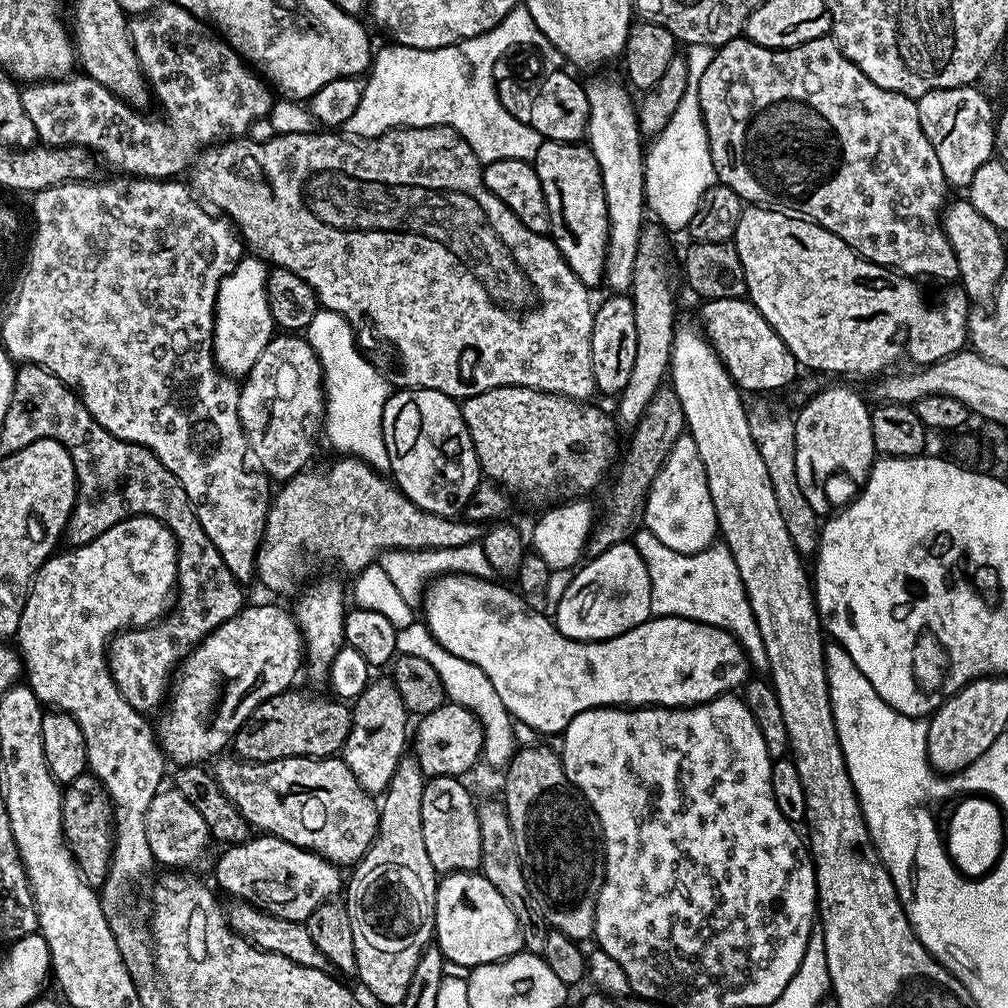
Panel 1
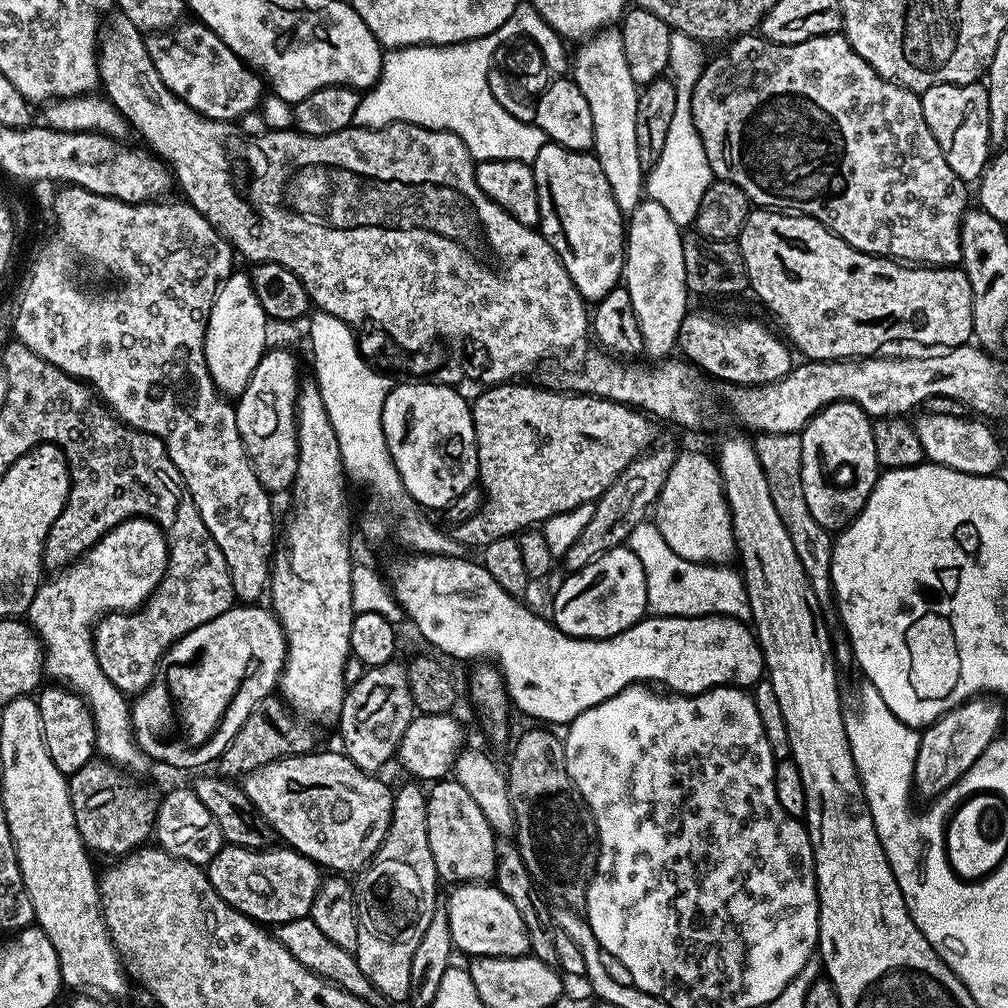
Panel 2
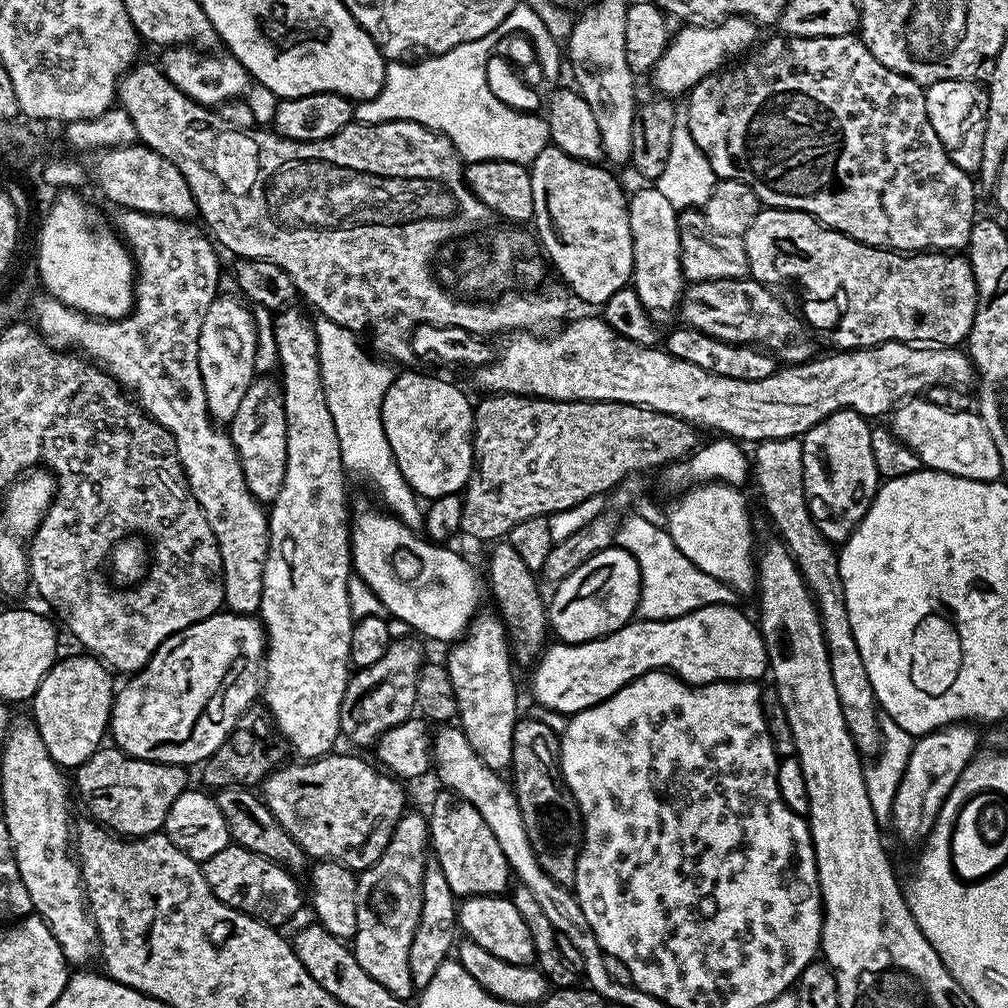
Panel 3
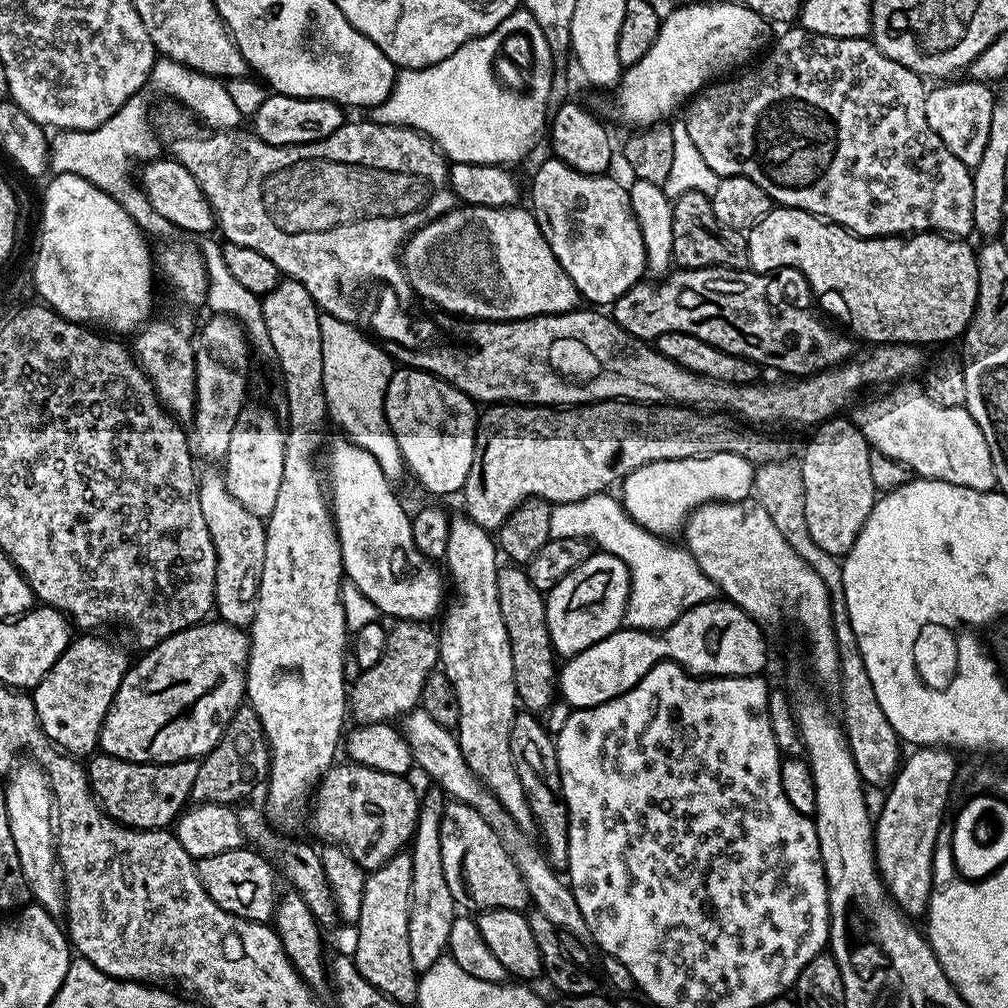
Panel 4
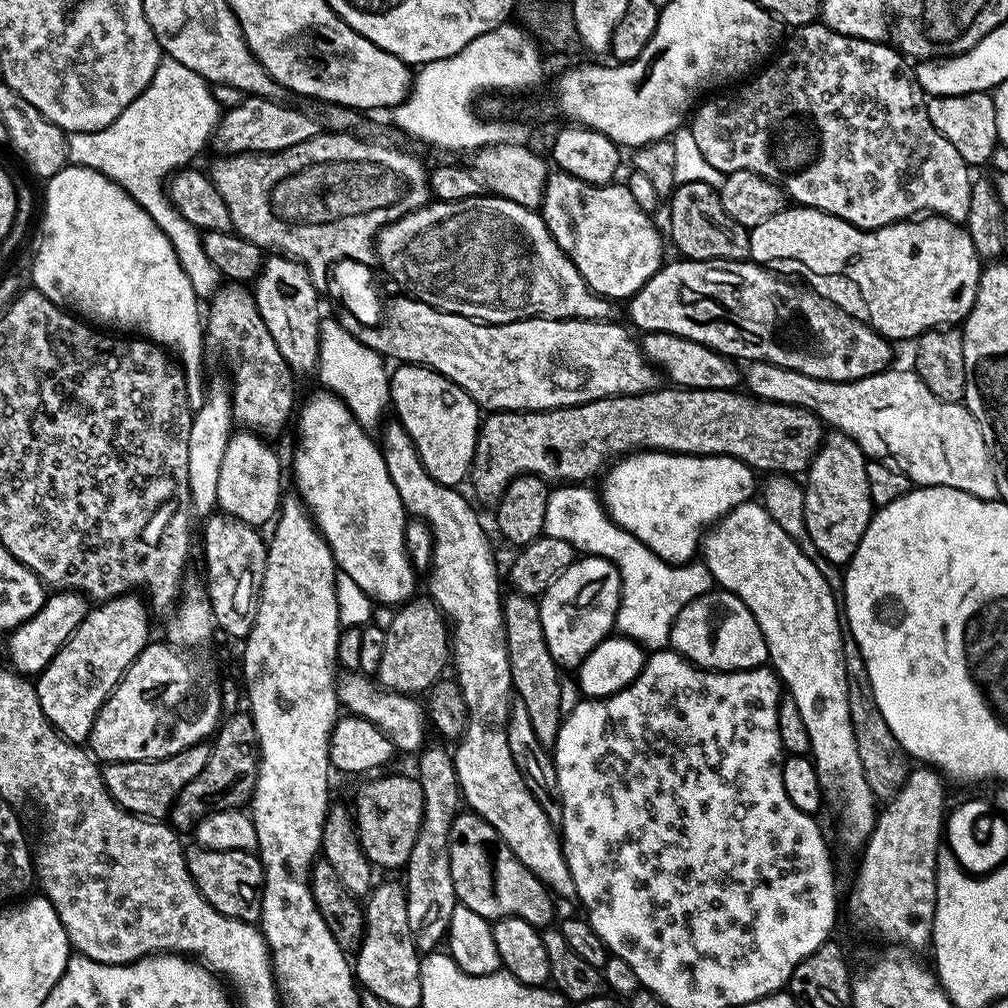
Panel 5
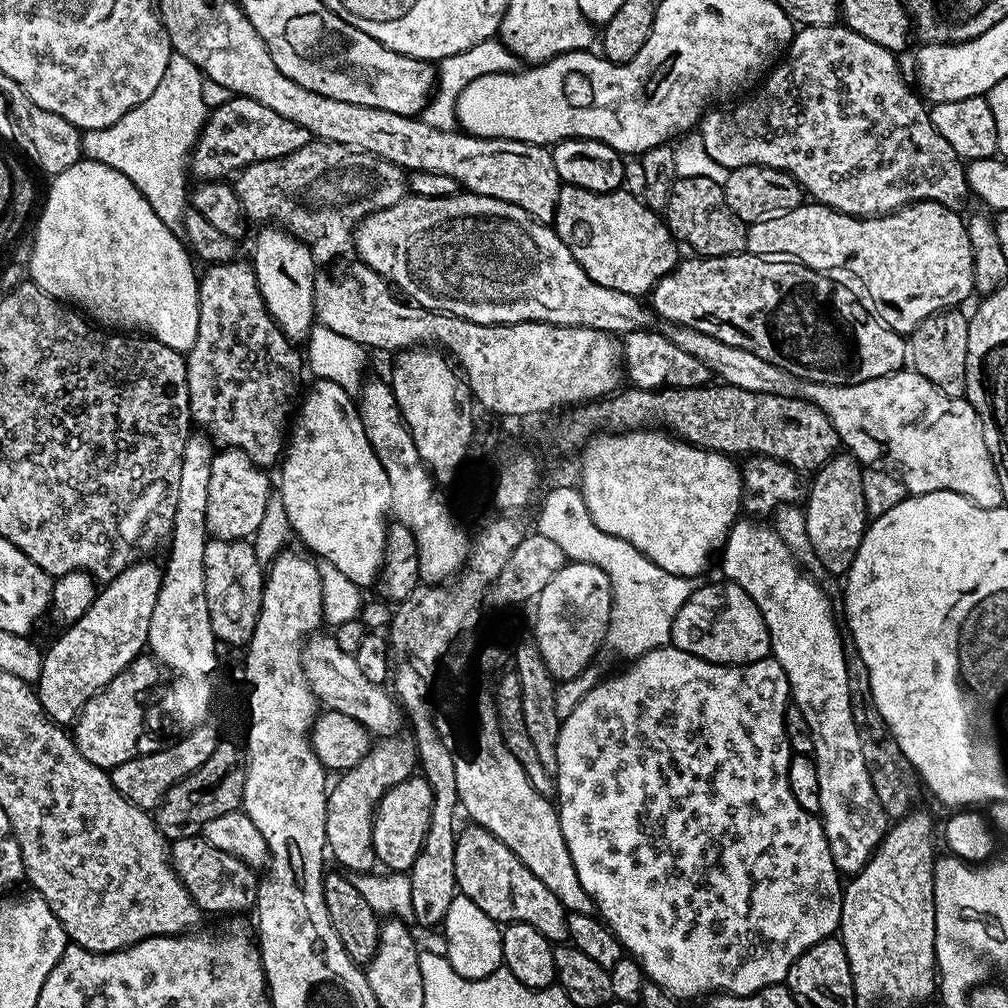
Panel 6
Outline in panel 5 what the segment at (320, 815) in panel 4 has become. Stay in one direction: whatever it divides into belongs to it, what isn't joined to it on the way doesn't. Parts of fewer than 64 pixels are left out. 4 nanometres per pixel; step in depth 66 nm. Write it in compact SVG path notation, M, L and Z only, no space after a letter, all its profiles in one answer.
M380 776L368 778L356 796L354 807L354 820L358 825L356 836L360 840L366 858L377 869L396 868L403 869L410 858L410 850L414 850L414 838L418 838L418 826L422 826L422 786L419 779L408 776Z

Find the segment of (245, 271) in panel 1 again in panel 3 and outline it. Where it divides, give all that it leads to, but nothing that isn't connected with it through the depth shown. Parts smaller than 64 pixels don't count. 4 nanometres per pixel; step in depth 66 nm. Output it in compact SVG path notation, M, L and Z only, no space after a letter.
M221 295L212 303L210 310L206 310L206 318L202 318L202 330L198 334L198 366L202 370L202 384L206 386L208 413L217 422L231 422L234 414L238 414L238 406L242 398L246 398L246 390L256 376L256 324L253 309L243 299L240 300Z

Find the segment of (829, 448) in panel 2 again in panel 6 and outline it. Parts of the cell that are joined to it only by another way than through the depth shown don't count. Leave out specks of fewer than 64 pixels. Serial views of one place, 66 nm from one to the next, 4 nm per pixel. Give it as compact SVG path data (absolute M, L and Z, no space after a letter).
M837 454L825 462L811 477L810 489L803 505L806 518L806 534L810 534L810 546L818 554L818 562L837 578L843 577L854 566L858 546L868 529L870 517L866 510L866 498L862 498L862 474L864 468L851 454Z

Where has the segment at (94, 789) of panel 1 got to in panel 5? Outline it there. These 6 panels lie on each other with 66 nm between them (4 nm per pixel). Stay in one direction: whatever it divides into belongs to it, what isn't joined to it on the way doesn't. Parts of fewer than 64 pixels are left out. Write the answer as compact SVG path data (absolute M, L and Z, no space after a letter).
M203 743L161 760L105 763L102 768L104 788L126 811L136 816L147 816L149 820L163 821L171 813L172 803L178 798L182 786L186 786L190 778L195 778L202 766L206 766L206 758L210 758L210 747Z

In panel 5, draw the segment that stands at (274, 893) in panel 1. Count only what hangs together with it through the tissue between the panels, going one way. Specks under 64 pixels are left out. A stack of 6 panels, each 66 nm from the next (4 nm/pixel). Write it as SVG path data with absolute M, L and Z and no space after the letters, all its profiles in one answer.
M192 846L187 849L188 873L198 886L202 898L222 914L235 920L256 922L262 910L262 890L264 889L264 867L255 851L210 850Z

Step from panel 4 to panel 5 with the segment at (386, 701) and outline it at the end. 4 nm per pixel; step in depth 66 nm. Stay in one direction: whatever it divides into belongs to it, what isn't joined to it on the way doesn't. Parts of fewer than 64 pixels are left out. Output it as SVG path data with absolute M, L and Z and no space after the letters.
M413 598L397 607L392 621L386 624L386 647L382 662L375 672L381 688L401 694L427 693L428 689L445 675L444 667L450 664L450 625L440 607L431 599Z

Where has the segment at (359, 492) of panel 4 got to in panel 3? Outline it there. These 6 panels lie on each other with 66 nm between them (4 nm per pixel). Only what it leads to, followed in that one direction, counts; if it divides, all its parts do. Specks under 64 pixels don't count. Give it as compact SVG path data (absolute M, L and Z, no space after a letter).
M364 508L350 520L355 575L361 576L370 590L378 594L385 613L393 621L401 620L421 632L416 634L432 640L455 642L461 639L481 611L480 599L486 596L481 573L479 576L470 561L448 548L452 546L429 542L395 516L377 508Z

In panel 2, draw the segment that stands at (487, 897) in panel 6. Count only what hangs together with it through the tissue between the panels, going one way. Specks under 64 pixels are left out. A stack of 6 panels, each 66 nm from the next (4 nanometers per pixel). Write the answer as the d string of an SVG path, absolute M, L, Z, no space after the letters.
M445 778L435 781L426 795L426 834L430 838L430 854L434 854L437 877L441 881L449 880L452 886L491 881L496 875L498 842L486 814L482 814L478 802L470 798L466 786L454 778Z

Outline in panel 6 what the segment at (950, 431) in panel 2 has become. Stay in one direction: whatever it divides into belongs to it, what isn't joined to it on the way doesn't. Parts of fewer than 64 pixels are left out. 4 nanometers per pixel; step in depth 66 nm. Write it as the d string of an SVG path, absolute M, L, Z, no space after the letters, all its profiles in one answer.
M672 326L667 329L666 334L679 348L686 350L686 354L694 354L694 358L705 364L712 371L713 377L719 378L723 383L738 386L742 390L754 390L758 394L796 396L799 400L809 400L811 404L817 404L830 418L841 445L864 468L895 472L913 496L931 492L953 492L962 494L983 508L998 508L1005 503L1006 498L1002 494L1002 486L996 473L996 462L986 446L986 438L982 434L982 425L974 406L964 396L950 398L942 394L938 386L926 382L922 374L901 370L882 378L870 378L870 382L815 384L813 380L803 380L790 374L790 370L782 370L782 366L774 366L774 362L766 362L766 358L758 358L758 354L750 354L750 350L726 346L726 342L718 342L718 338L710 338L710 334L702 334L693 328Z

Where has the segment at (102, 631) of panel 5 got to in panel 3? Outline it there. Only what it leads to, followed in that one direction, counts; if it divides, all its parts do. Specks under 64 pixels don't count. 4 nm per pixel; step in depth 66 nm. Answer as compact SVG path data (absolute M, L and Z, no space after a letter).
M79 655L69 660L57 659L46 678L42 678L30 701L34 727L42 742L46 742L50 758L61 770L80 768L86 758L100 749L110 732L114 699L113 673L95 656Z

